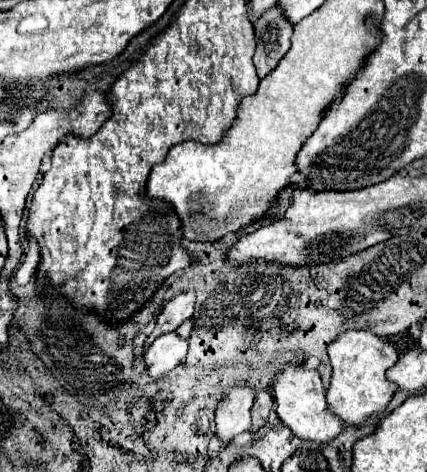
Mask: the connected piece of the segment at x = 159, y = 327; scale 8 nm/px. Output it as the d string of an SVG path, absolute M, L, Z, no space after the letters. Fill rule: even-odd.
M179 293L175 295L167 305L165 309L157 315L155 319L155 329L153 333L145 339L145 345L143 345L143 353L149 349L149 345L153 343L153 339L157 335L163 335L163 333L171 333L175 331L183 321L187 321L191 315L193 315L193 309L195 309L195 297L193 293Z

